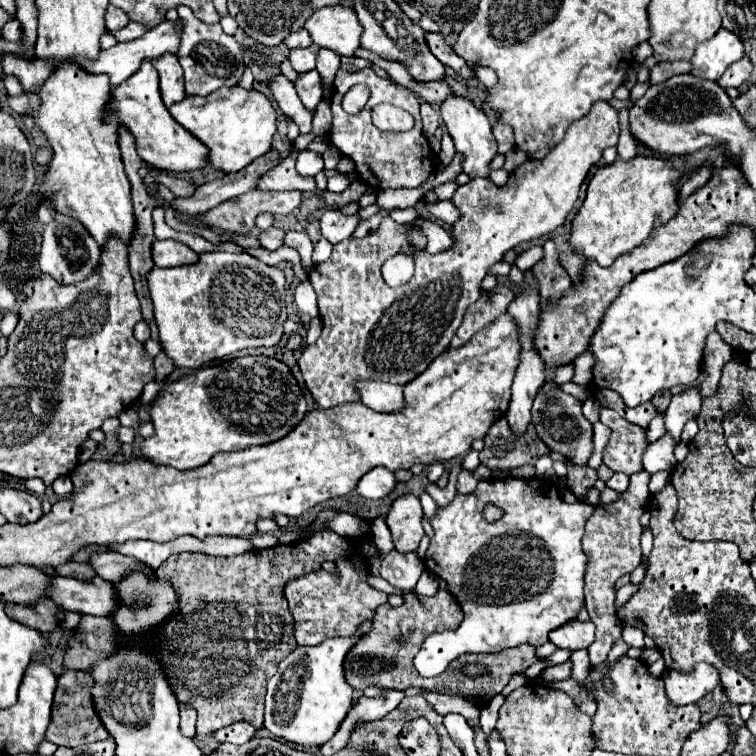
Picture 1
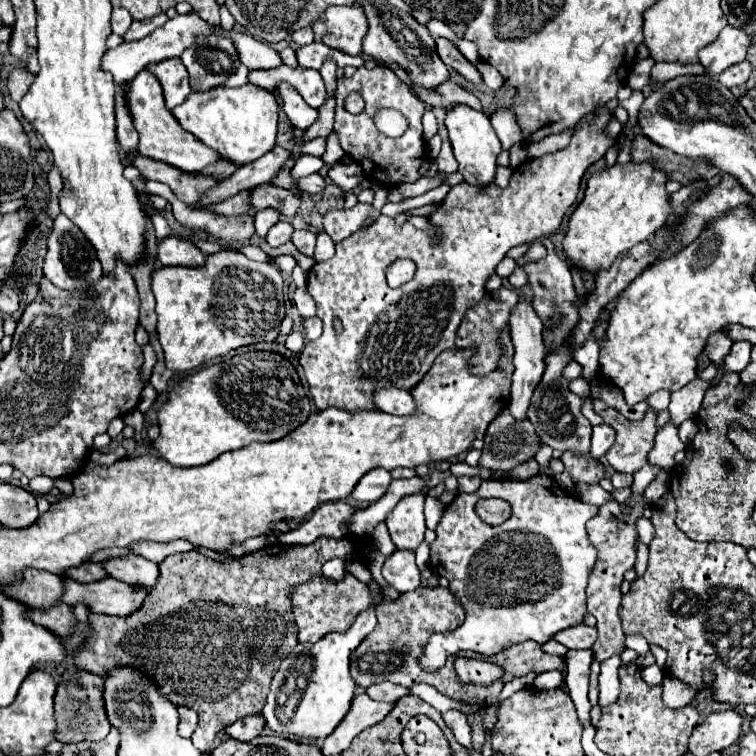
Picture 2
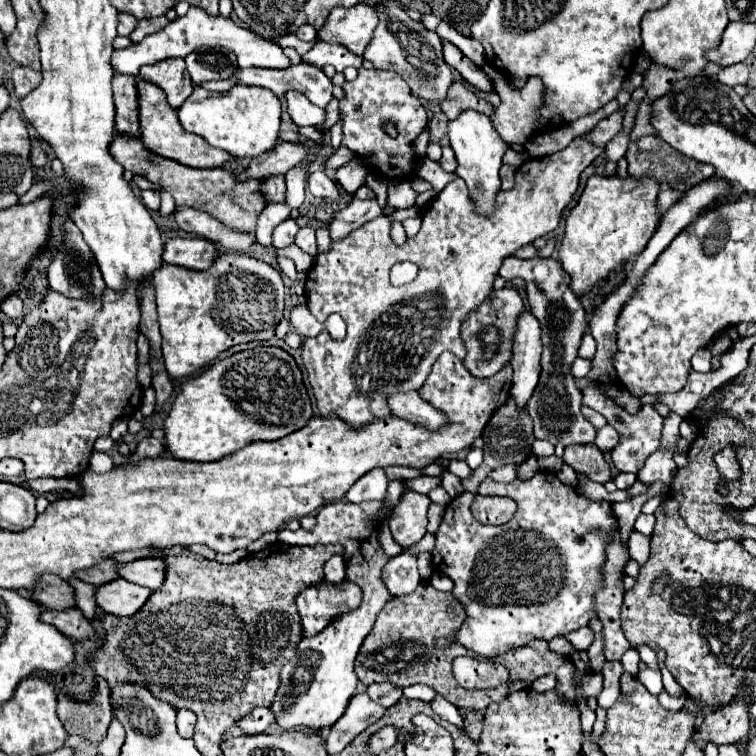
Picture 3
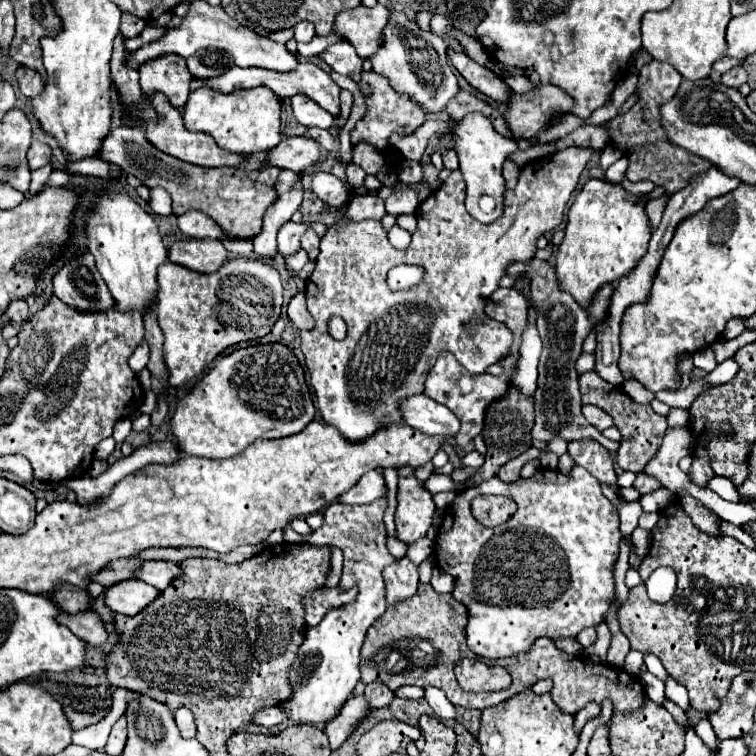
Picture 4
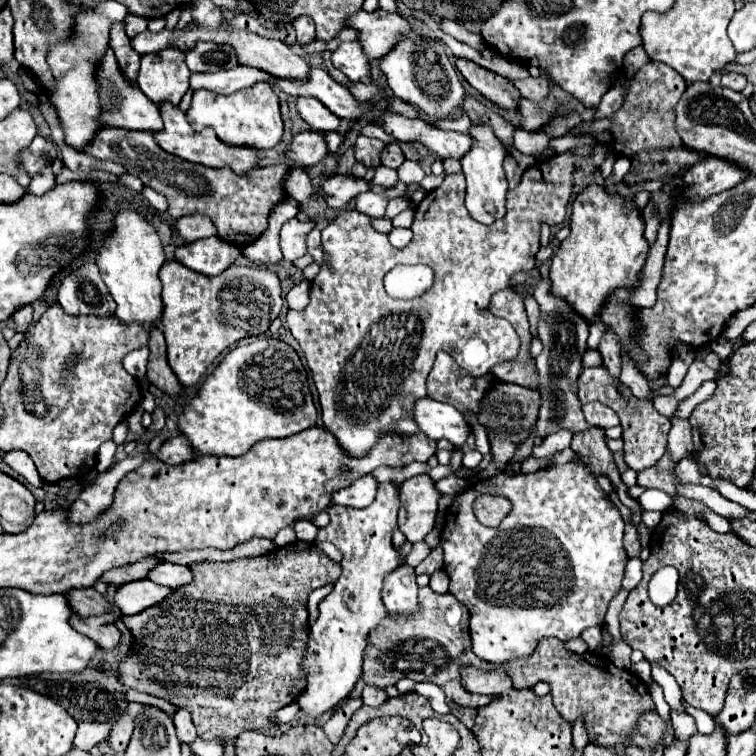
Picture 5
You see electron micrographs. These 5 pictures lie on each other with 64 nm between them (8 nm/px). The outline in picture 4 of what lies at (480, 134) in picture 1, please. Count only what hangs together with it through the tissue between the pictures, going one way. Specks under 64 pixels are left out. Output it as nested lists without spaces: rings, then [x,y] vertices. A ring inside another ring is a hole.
[[[480,112],[466,114],[452,130],[452,136],[454,136],[454,150],[460,158],[460,172],[468,186],[466,208],[476,220],[484,224],[494,222],[496,218],[502,216],[502,194],[504,194],[502,164],[514,150],[518,150],[518,144],[510,138],[500,136],[492,128],[492,122]]]

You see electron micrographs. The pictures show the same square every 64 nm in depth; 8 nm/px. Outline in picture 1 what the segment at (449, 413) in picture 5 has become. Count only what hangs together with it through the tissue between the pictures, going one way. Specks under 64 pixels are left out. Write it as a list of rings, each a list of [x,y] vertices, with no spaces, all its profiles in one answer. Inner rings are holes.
[[[356,380],[356,390],[360,396],[360,402],[374,412],[398,412],[402,408],[402,386],[376,382],[376,380]]]

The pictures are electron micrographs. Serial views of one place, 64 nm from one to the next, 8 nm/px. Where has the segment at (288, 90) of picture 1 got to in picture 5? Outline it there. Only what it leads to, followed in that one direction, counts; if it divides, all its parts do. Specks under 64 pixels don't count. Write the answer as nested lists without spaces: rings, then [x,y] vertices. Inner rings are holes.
[[[296,98],[296,110],[312,130],[336,130],[340,124],[340,118],[332,116],[332,112],[328,112],[320,100]]]

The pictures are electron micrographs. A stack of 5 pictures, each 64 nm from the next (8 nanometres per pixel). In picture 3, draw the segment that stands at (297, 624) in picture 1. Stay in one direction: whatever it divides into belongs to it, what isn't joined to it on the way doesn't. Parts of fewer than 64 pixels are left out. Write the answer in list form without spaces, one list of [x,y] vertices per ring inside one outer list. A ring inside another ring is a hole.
[[[322,580],[320,584],[304,588],[296,596],[296,606],[298,606],[298,614],[300,614],[300,624],[302,624],[302,636],[304,638],[316,636],[336,616],[342,616],[346,612],[356,610],[360,606],[360,602],[362,602],[362,588],[358,584],[354,584],[354,582],[350,582],[350,580],[344,580],[340,584],[332,584],[332,582]]]

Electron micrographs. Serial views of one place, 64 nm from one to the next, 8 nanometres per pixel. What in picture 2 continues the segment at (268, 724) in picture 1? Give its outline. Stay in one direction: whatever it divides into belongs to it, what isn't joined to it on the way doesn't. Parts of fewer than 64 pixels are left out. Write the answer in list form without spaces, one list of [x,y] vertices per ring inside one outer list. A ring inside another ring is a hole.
[[[376,606],[362,612],[346,634],[328,634],[316,644],[298,644],[288,658],[280,662],[272,678],[266,706],[262,710],[266,726],[280,736],[302,740],[304,744],[320,742],[334,732],[350,710],[354,688],[350,676],[350,654],[374,630]]]

